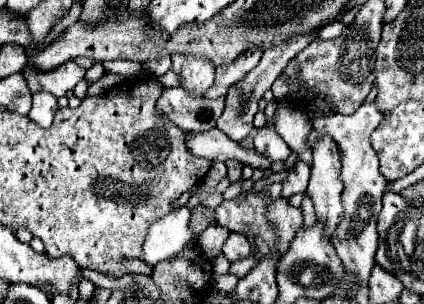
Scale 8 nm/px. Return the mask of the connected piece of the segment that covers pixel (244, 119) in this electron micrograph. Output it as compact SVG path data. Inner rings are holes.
M232 87L226 95L226 107L224 107L224 113L220 115L216 127L220 131L224 131L230 139L242 141L254 129L252 119L258 111L258 101L260 99L240 97L240 93Z

